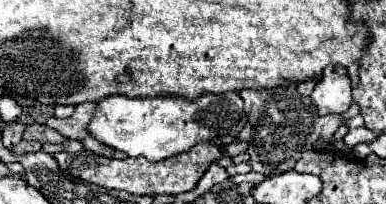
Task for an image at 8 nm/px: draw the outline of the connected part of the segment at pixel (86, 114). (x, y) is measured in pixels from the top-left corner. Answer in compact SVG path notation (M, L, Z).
M84 102L84 104L76 106L76 112L74 112L70 118L64 118L64 120L48 118L46 126L58 130L58 132L60 132L62 136L66 136L66 138L82 140L82 138L88 138L88 136L90 136L88 124L90 124L94 112L96 112L96 102Z

